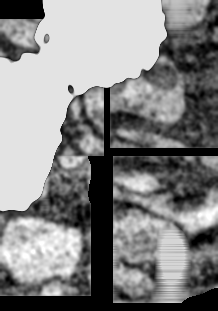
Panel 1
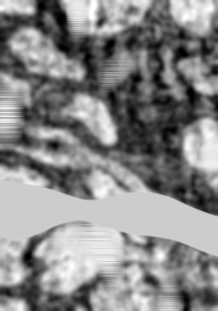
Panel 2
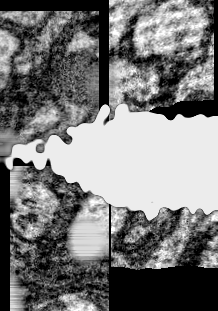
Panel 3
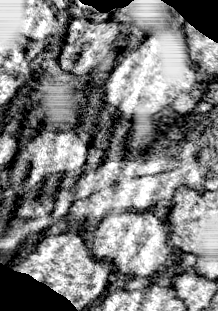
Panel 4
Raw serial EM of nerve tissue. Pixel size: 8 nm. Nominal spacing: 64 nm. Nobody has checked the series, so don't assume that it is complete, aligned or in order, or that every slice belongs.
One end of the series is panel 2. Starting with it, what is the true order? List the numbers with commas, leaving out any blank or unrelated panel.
2, 4, 3, 1

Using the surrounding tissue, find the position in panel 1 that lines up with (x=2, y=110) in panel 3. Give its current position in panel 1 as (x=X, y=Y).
(x=3, y=288)

